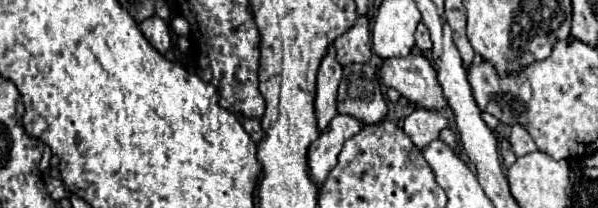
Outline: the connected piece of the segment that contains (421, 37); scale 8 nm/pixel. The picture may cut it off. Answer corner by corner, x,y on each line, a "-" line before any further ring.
422,22
416,28
416,46
420,50
430,50
432,48
432,44
430,44
430,32
426,32
426,26

